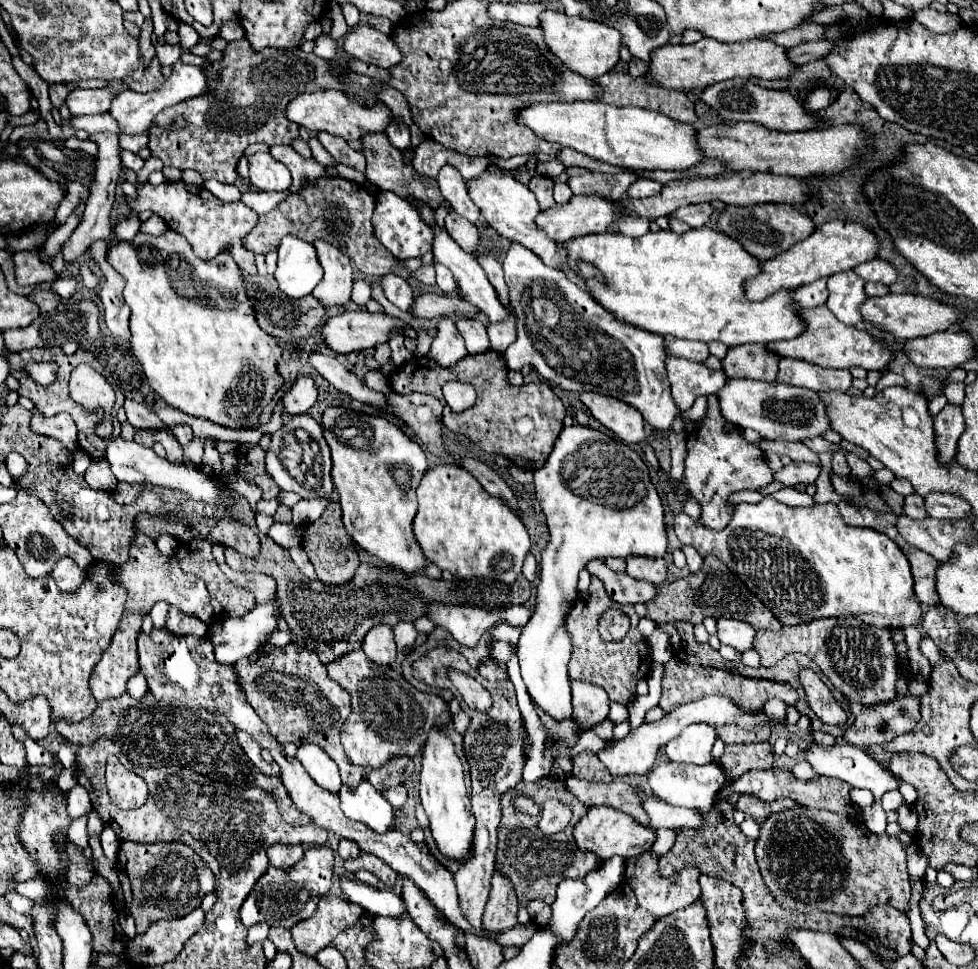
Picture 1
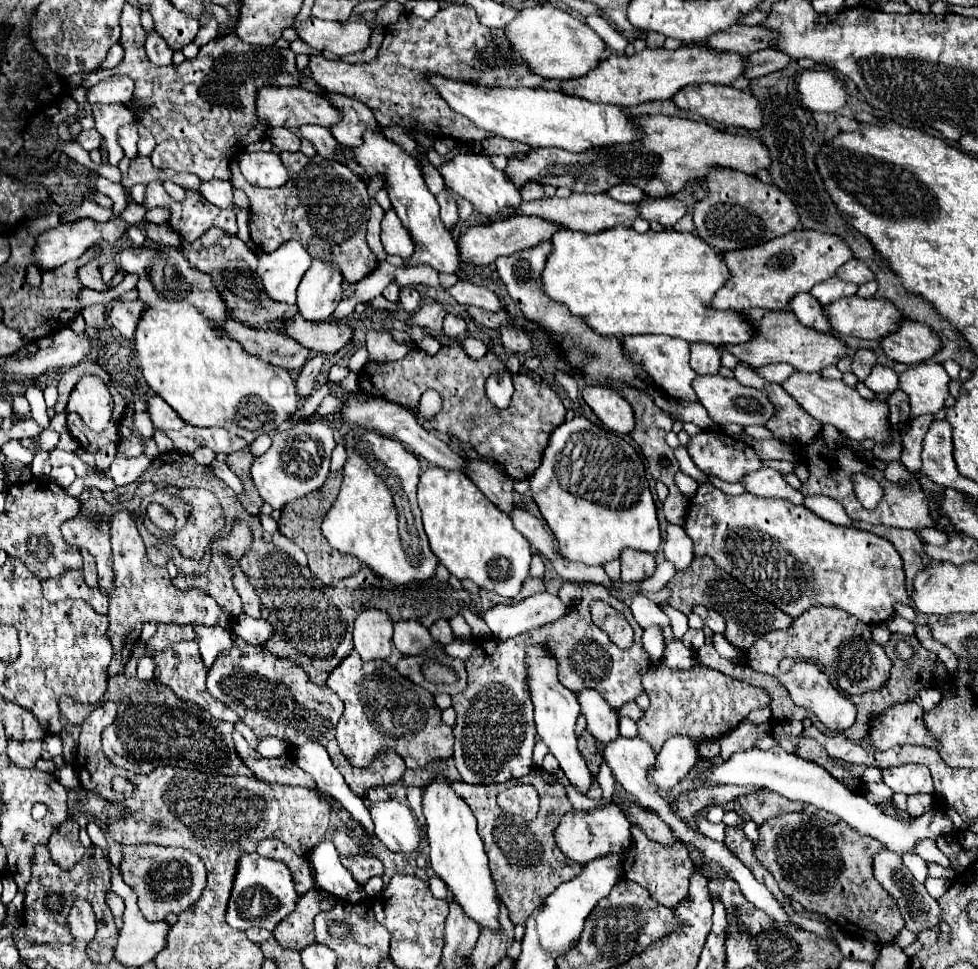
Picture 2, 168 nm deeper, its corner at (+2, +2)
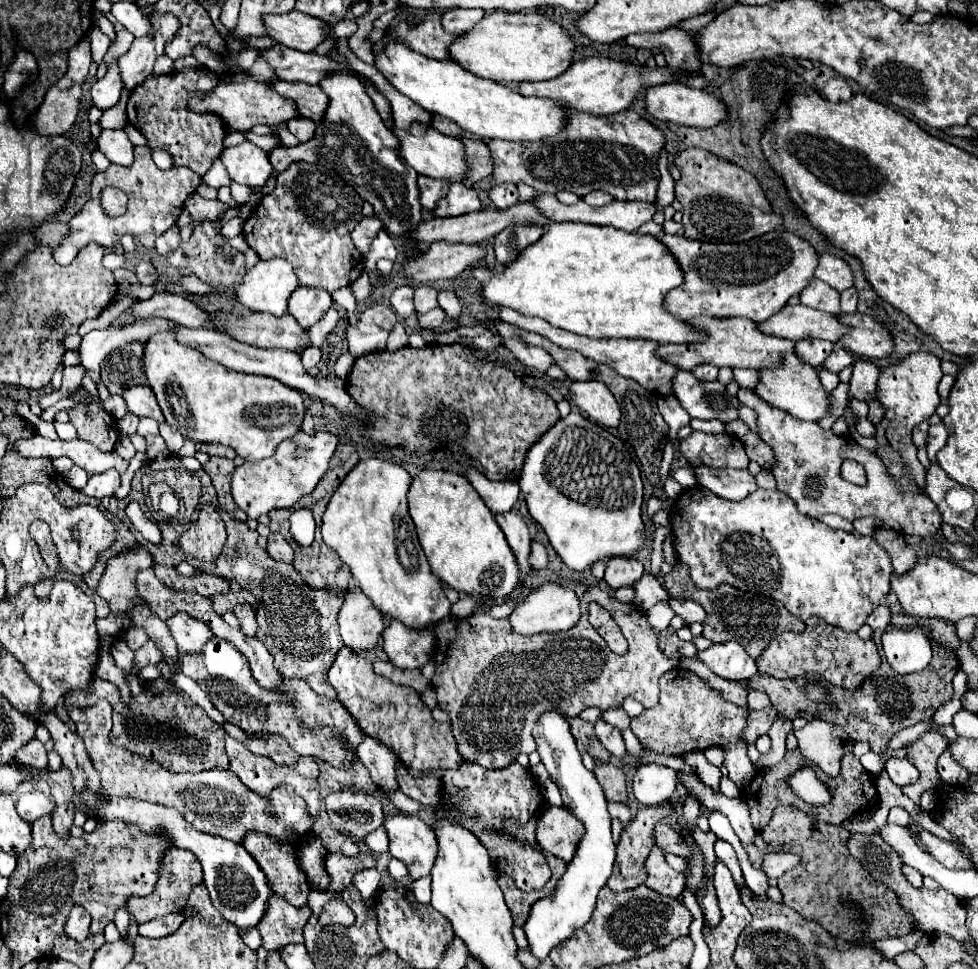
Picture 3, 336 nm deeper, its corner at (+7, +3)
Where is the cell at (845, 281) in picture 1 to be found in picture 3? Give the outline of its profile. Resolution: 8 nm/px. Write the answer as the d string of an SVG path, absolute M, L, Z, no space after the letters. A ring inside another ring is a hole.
M813 278L811 284L799 294L801 296L801 304L811 306L811 308L819 308L825 312L839 312L839 292L835 288L829 288L829 284Z

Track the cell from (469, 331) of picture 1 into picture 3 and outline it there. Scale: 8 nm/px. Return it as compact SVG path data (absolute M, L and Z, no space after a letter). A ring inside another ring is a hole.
M433 308L433 312L427 312L425 316L417 316L419 326L421 328L429 328L429 330L439 330L445 322L445 312L441 308Z

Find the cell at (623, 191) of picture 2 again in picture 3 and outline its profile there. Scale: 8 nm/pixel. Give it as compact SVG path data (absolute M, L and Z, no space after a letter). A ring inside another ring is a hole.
M591 192L591 194L583 196L583 200L585 200L589 206L605 206L605 204L613 202L615 198L613 198L611 194L607 194L607 192Z

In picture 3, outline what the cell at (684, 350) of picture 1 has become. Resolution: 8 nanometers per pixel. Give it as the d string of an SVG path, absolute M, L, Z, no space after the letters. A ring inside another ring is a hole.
M699 364L691 370L695 376L699 376L699 380L717 380L719 368L713 364Z

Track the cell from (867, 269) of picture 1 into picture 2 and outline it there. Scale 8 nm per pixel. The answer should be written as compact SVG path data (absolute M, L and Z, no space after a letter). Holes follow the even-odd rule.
M852 259L852 261L846 261L838 271L836 271L836 277L842 279L842 281L848 281L848 283L854 283L854 285L862 285L862 283L868 283L874 279L872 271L858 259Z

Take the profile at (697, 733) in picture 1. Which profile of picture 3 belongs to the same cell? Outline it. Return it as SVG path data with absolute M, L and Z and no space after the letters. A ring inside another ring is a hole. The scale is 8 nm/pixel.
M645 764L633 776L633 794L641 804L659 806L675 794L677 782L677 770L665 764Z

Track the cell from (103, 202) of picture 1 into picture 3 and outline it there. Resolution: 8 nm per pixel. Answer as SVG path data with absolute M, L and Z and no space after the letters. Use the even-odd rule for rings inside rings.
M117 62L107 68L107 74L99 78L91 88L91 102L99 110L109 110L119 104L121 98L121 78L117 72Z

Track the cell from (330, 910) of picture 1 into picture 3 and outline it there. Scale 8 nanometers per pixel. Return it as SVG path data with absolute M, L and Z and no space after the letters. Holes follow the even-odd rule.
M273 896L273 904L269 904L269 912L265 912L265 920L257 924L257 930L263 938L263 948L281 950L291 942L301 942L303 924L309 920L309 914L311 908L307 904L295 908L287 900Z

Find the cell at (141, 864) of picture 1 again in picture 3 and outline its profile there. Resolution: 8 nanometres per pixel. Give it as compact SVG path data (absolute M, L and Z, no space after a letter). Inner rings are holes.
M169 846L163 852L163 858L159 862L159 880L155 884L155 890L149 896L131 896L127 900L127 908L131 906L129 910L131 910L137 924L149 922L149 920L163 916L167 912L183 912L185 902L191 892L191 886L199 884L201 880L203 880L203 872L201 872L201 864L199 864L197 856L193 856L193 852L185 852L181 848Z

